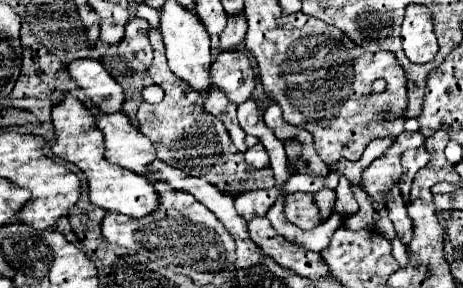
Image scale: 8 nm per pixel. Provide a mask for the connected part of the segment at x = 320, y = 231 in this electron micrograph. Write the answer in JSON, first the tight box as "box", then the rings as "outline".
{"box":[265,194,343,254],"outline":[[[279,194],[279,198],[269,208],[269,212],[267,212],[265,218],[271,222],[271,226],[275,228],[275,232],[279,236],[283,236],[287,242],[293,242],[293,244],[297,244],[301,248],[307,248],[311,252],[319,254],[329,244],[333,232],[343,224],[343,218],[337,212],[333,212],[327,220],[323,220],[313,230],[301,230],[301,228],[297,228],[295,224],[291,224],[285,218],[285,214],[283,214],[283,202],[285,202],[285,194]]]}

